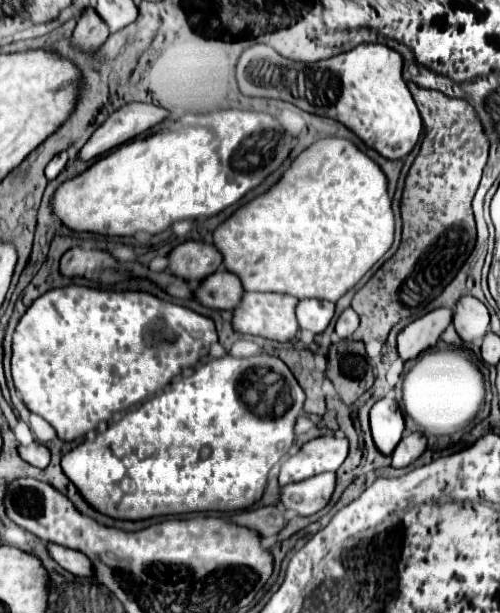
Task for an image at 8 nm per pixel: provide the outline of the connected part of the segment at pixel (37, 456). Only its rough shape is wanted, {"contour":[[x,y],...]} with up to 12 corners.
{"contour":[[37,441],[19,447],[29,465],[45,469],[51,459],[49,449]]}

